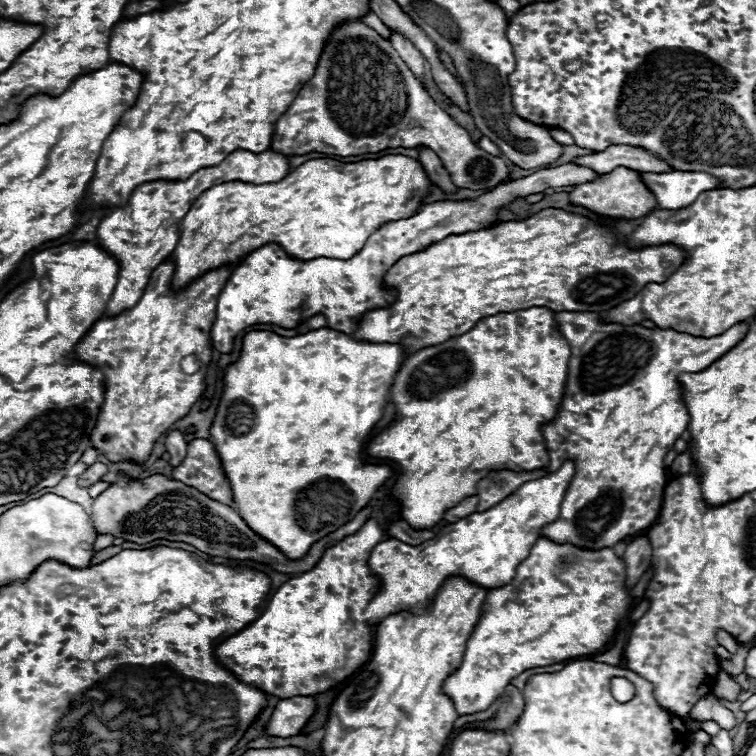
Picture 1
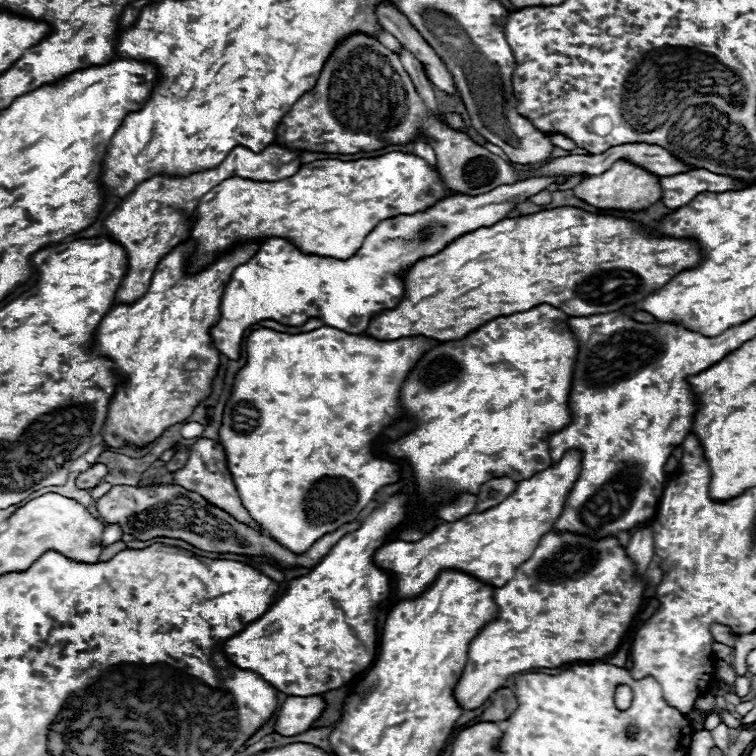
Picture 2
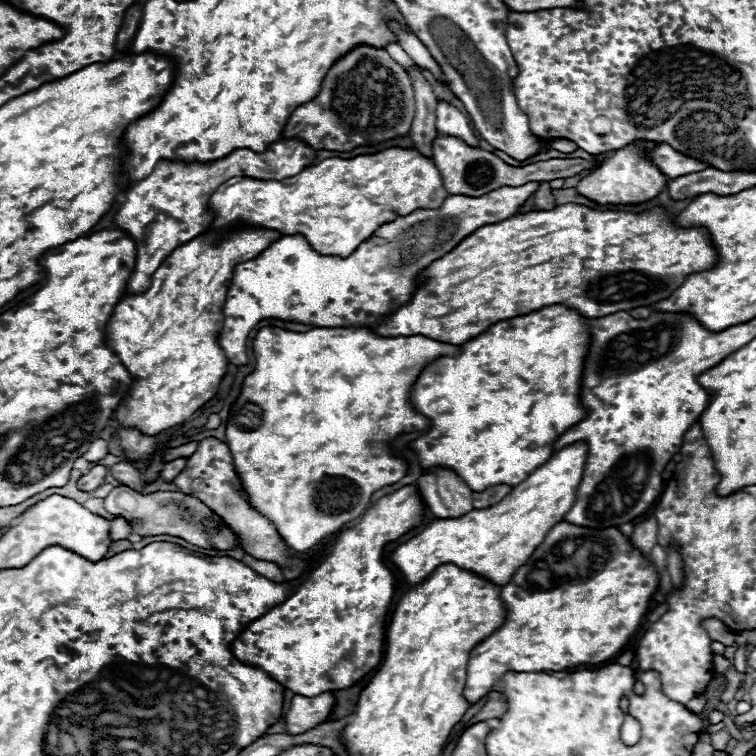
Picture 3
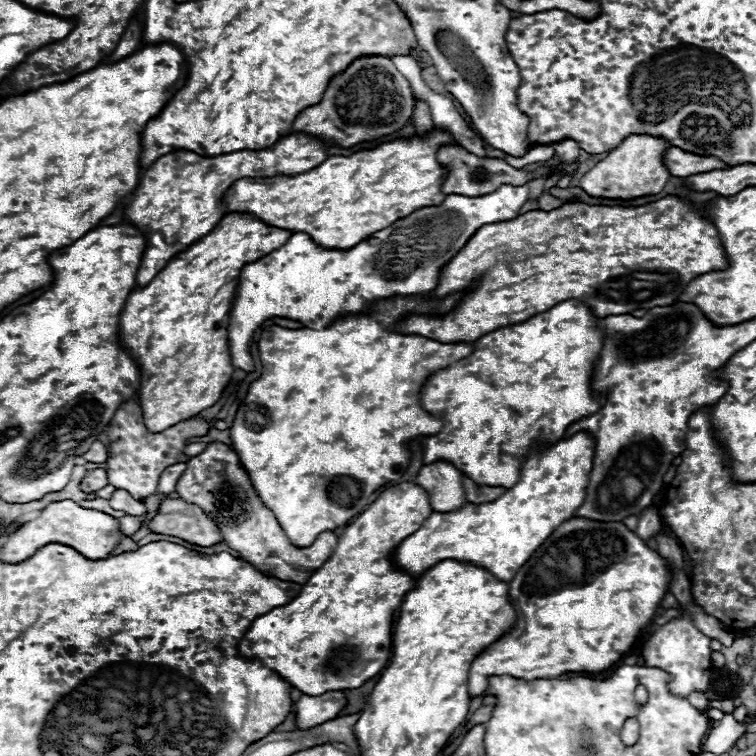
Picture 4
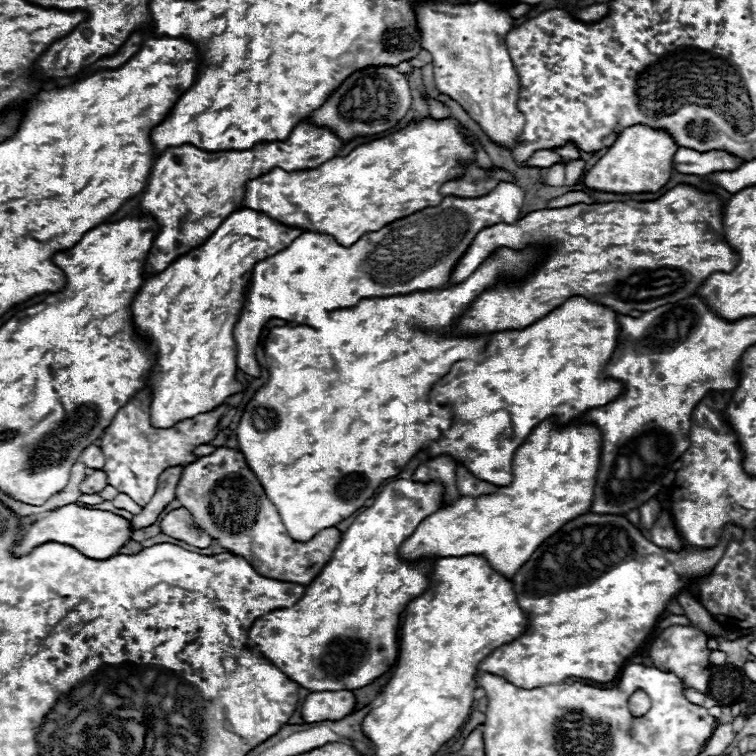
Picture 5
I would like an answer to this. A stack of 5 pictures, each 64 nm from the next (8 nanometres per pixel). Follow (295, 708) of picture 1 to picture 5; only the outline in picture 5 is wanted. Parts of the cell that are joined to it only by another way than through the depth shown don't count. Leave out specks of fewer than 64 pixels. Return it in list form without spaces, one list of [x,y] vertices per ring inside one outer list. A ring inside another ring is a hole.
[[[350,690],[336,692],[312,692],[302,700],[302,718],[304,724],[322,722],[322,720],[340,720],[352,714],[354,694]]]

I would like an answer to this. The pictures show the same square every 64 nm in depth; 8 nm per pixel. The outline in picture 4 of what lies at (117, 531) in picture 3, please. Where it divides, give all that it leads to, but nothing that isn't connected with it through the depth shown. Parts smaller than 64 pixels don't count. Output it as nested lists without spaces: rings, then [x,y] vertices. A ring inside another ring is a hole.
[[[122,516],[122,518],[118,518],[118,522],[120,522],[120,532],[124,534],[124,536],[132,536],[138,528],[140,528],[140,522],[142,522],[142,518],[134,518],[134,516]]]

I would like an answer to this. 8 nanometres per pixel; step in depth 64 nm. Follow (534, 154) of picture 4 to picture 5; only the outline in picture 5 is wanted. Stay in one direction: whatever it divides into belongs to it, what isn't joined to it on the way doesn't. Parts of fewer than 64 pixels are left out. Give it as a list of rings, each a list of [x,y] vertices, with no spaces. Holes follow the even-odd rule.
[[[538,150],[538,152],[534,152],[534,154],[530,156],[528,164],[530,164],[530,166],[540,166],[540,168],[544,168],[544,166],[556,164],[558,160],[560,160],[560,156],[556,154],[556,150]]]

